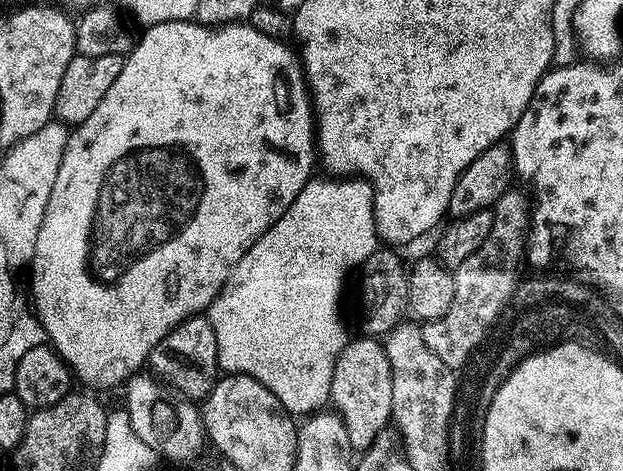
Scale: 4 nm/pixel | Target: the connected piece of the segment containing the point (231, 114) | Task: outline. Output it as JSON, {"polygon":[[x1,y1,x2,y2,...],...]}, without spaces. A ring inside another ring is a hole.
{"polygon":[[187,20,153,26,148,32,149,36,142,40,140,37,134,43,123,70,119,70,119,78,115,78,103,102,95,106,91,118,70,131,55,186,51,186,51,198,47,198,47,210,35,242,37,254,31,265,31,302,35,315,41,321,54,352,64,360,78,381,81,379,83,383,90,384,85,385,90,389,124,385,144,369,141,367,145,359,153,356,155,345,172,328,187,318,202,315,221,293,221,287,227,282,237,260,243,258,254,239,285,211,285,206,299,194,302,183,314,175,313,105,298,53,294,49,292,52,286,41,268,40,259,34,259,30,248,26,191,26]]}

